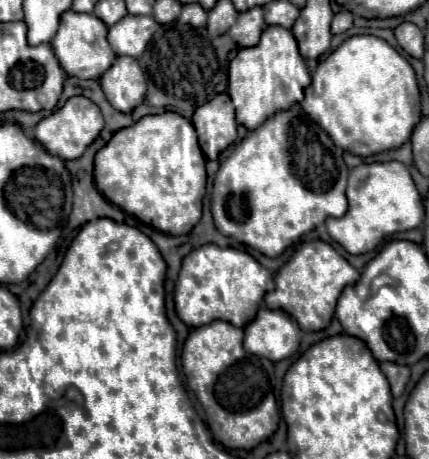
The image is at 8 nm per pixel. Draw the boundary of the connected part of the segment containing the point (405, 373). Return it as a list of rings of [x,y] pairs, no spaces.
[[[382,362],[380,370],[384,370],[384,376],[388,378],[388,382],[392,386],[392,396],[398,398],[406,390],[406,384],[408,384],[408,378],[410,378],[410,368],[398,366],[394,362]]]

